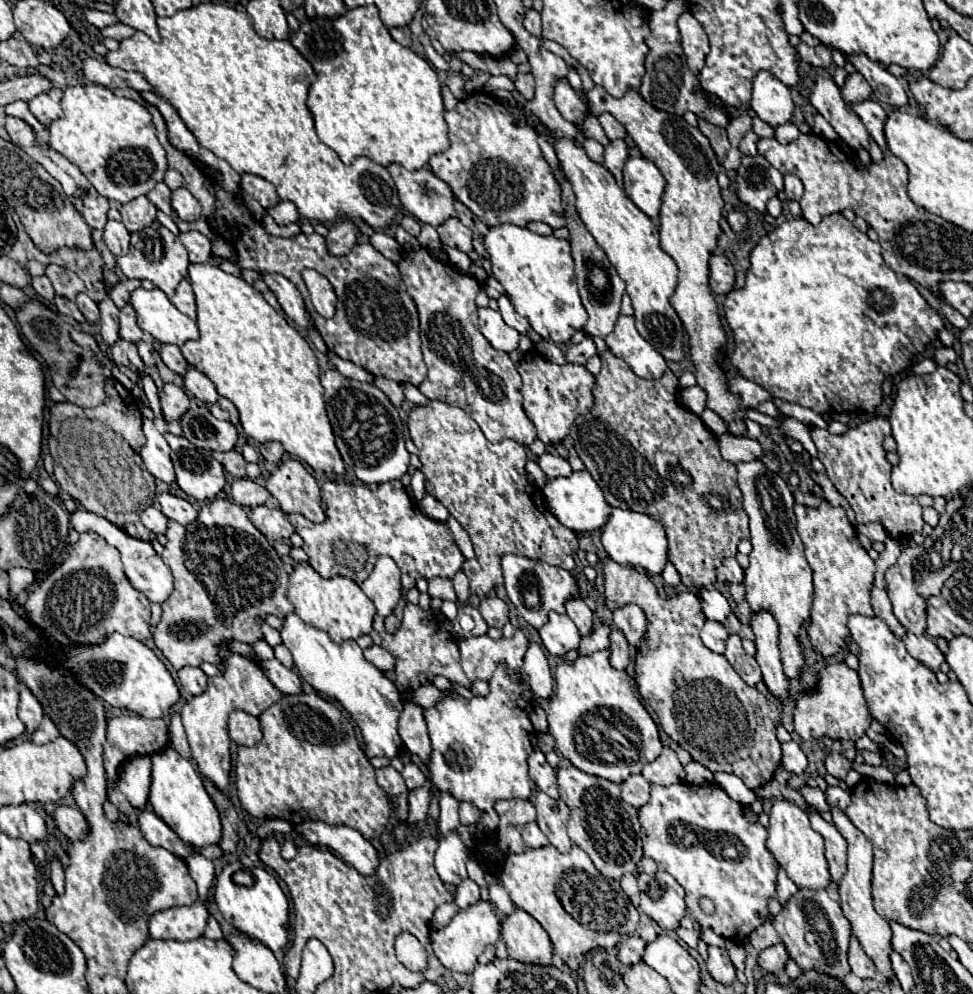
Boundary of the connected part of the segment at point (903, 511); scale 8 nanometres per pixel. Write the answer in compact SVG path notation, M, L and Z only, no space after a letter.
M874 417L851 427L843 435L831 435L827 429L813 427L811 437L819 451L819 459L825 467L825 475L831 479L835 489L849 501L855 511L857 523L881 523L891 539L903 541L911 533L923 529L921 505L913 495L901 495L891 487L891 465L885 459L885 451L881 447L884 437L891 435L891 426L887 418Z

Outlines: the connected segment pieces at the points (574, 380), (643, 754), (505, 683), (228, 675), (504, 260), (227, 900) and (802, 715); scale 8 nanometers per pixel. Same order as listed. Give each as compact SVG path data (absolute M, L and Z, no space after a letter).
M531 351L525 353L523 359L517 365L519 375L523 377L523 409L531 423L537 429L537 437L549 445L549 443L559 443L567 437L573 421L581 415L587 413L593 407L593 385L595 377L583 367L583 365L557 365L541 357L539 353Z
M609 649L597 651L593 655L579 655L573 663L559 663L555 669L555 685L557 691L553 699L537 701L537 705L547 711L549 733L555 737L557 749L577 769L609 779L613 783L623 783L631 773L639 773L643 769L643 763L649 763L661 755L663 745L659 741L659 729L631 689L629 675L611 667Z
M499 665L493 679L489 681L489 695L487 697L471 697L465 699L457 693L449 693L435 707L425 711L425 721L429 727L431 739L431 757L429 757L429 771L435 787L439 791L449 791L455 799L473 803L481 811L479 825L484 832L489 833L497 829L499 817L493 809L495 801L499 799L531 799L531 783L527 775L527 755L533 753L537 747L537 734L531 725L529 711L533 709L533 691L527 683L527 677L521 681L513 681L509 669Z
M231 653L223 663L223 675L221 677L209 677L209 687L199 697L193 697L187 701L181 709L183 727L187 731L191 757L197 763L197 771L205 775L217 789L223 793L229 785L231 775L231 739L227 733L227 715L233 709L243 709L255 717L259 717L265 709L269 709L273 703L277 703L283 697L283 693L273 687L273 683L267 679L263 669L255 665L255 661L241 657L237 653Z
M505 223L489 229L485 235L485 247L493 277L505 287L507 297L515 305L517 313L523 315L543 339L557 345L567 343L585 327L587 315L575 283L573 259L569 255L567 241L553 235L543 237L531 233L527 227Z
M223 867L217 877L215 887L215 903L219 905L227 923L231 923L237 931L257 937L271 951L279 951L287 945L287 927L289 927L289 901L279 887L275 875L271 875L265 867L253 867L253 883L241 885L235 883L235 871L231 867Z
M845 663L827 665L819 677L817 691L801 695L795 703L795 731L801 739L819 739L827 735L831 739L857 741L869 729L871 721L873 717L867 709L861 679L857 671L849 669Z

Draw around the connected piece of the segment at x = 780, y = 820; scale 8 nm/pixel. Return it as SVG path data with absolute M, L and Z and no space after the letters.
M779 799L773 803L773 809L769 813L771 823L769 823L769 837L767 837L767 849L775 857L777 865L785 869L787 877L799 887L799 889L827 889L831 883L827 859L823 855L823 837L815 833L809 825L809 819L805 811L801 811L797 805Z

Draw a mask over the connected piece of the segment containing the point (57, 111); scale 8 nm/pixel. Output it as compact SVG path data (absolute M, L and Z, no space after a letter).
M47 93L33 97L29 101L29 111L39 119L41 125L49 125L53 119L57 119L57 117L63 115L61 105L57 101L53 101Z

